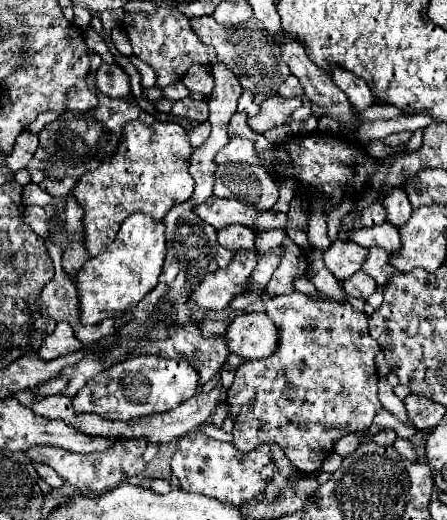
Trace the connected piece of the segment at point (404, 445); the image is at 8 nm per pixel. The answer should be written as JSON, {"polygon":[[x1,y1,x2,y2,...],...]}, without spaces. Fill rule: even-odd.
{"polygon":[[397,438,397,442,395,442,393,446,397,448,397,452,399,452,401,456,407,456,407,460,411,460,411,462,417,462,417,456,415,456,415,450,413,450,413,446,411,446,411,442,409,442,409,440,403,440,403,438]]}

